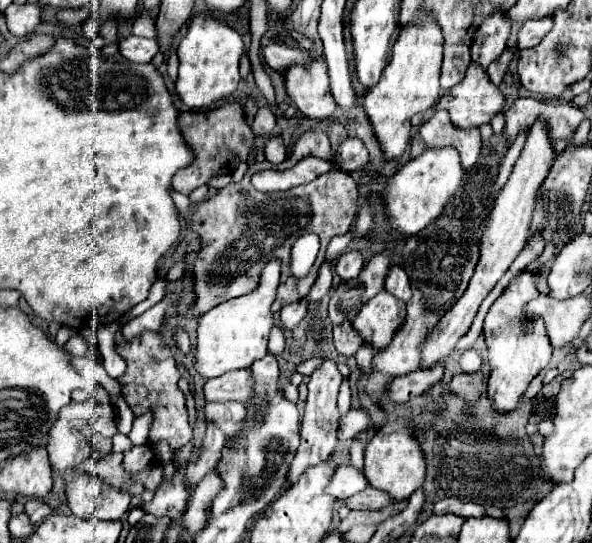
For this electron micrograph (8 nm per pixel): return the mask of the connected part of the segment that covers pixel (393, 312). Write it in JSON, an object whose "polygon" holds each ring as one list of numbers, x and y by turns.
{"polygon":[[380,291,360,309,354,319,354,329,360,333,362,343,370,345,374,351,382,351,402,327,404,319,406,303,394,299,388,291]]}

